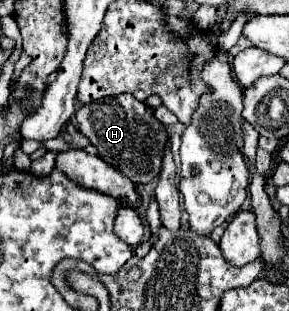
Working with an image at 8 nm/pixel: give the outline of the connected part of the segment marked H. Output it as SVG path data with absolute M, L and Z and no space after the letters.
M130 93L104 97L94 103L82 105L76 111L78 129L88 137L88 141L98 149L98 155L102 161L106 161L110 167L122 171L122 175L130 177L132 183L150 183L158 177L162 155L168 143L166 129L154 119L154 115L148 111L148 107L138 101Z

